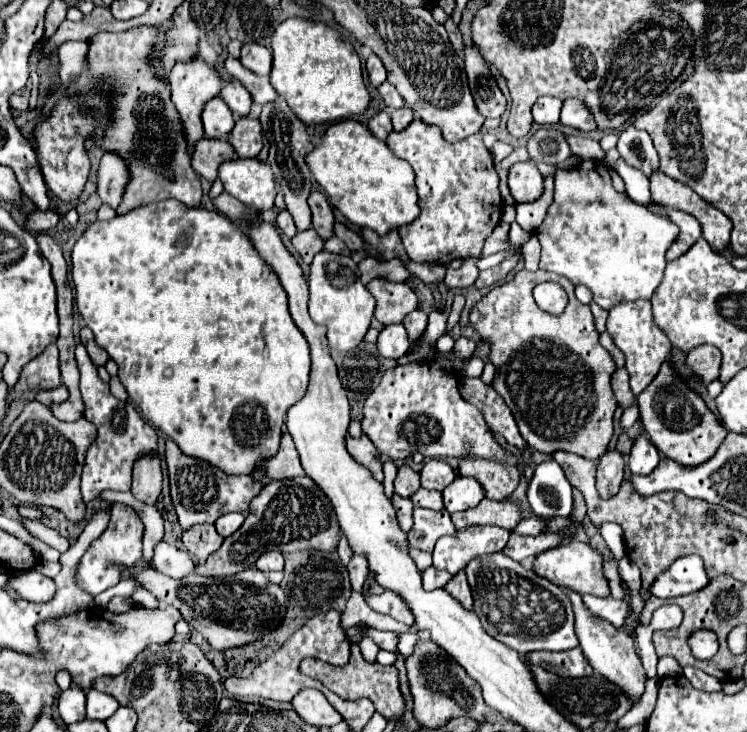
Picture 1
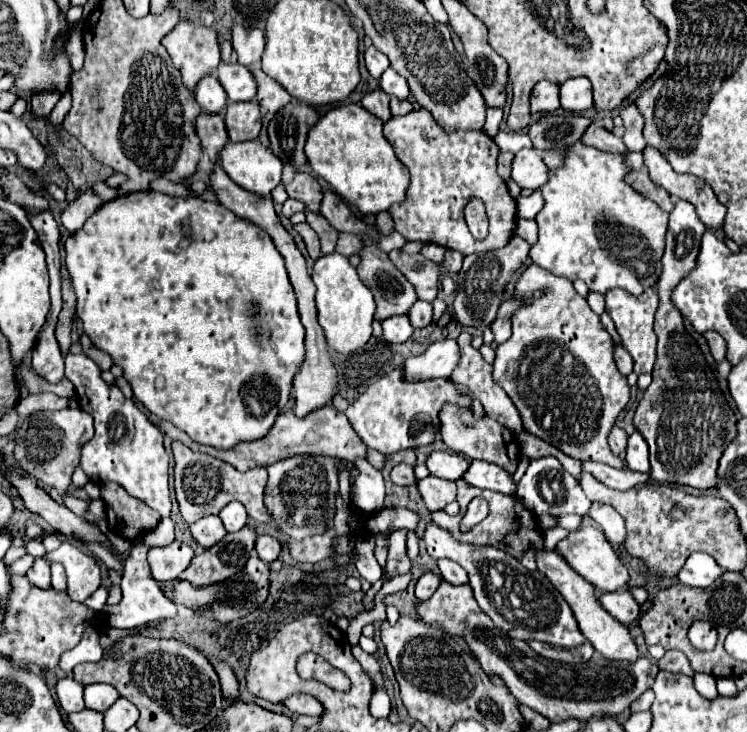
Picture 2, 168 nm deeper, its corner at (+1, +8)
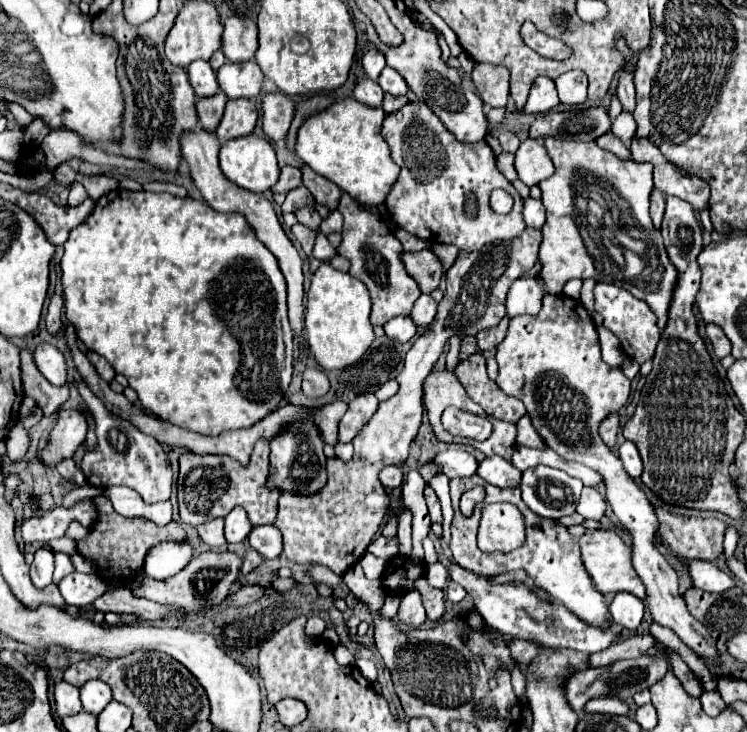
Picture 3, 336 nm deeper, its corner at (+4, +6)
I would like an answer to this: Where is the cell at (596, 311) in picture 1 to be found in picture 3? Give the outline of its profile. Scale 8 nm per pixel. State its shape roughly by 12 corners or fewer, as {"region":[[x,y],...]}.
{"region":[[592,278],[584,280],[580,302],[590,314],[594,312],[594,286]]}

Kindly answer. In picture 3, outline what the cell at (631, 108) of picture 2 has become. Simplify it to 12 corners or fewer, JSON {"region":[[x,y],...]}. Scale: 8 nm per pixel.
{"region":[[632,68],[618,80],[618,100],[624,112],[634,112],[636,92]]}

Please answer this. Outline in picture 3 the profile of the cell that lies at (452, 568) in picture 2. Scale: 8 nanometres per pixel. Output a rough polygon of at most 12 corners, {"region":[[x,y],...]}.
{"region":[[448,580],[448,600],[464,600],[466,590],[458,582]]}

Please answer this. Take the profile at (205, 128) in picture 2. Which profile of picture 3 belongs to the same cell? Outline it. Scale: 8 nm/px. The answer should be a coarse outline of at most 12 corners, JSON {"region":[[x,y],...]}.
{"region":[[226,94],[196,102],[202,130],[214,132],[226,106]]}

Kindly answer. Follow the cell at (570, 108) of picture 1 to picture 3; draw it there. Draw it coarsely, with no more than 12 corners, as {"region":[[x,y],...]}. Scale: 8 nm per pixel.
{"region":[[562,74],[556,82],[560,102],[586,102],[586,74]]}

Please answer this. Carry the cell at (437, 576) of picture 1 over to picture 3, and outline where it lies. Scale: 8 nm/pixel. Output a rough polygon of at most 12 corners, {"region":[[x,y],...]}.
{"region":[[418,590],[404,594],[398,614],[408,626],[426,620]]}

